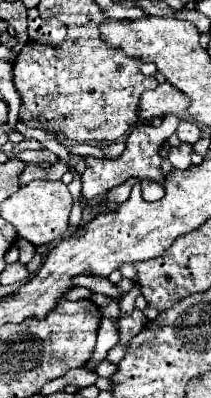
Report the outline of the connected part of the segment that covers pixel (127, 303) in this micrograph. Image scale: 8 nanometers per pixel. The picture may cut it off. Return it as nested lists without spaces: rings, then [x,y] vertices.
[[[136,281],[134,289],[132,289],[130,293],[126,293],[126,297],[122,297],[122,299],[120,299],[122,317],[126,317],[126,315],[130,315],[130,313],[134,311],[134,301],[136,301],[136,297],[138,297],[138,295],[140,295],[140,285],[138,285],[138,281]]]

